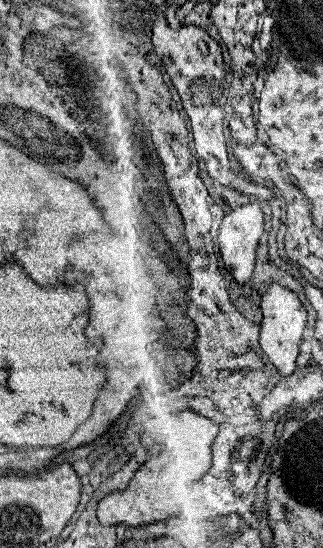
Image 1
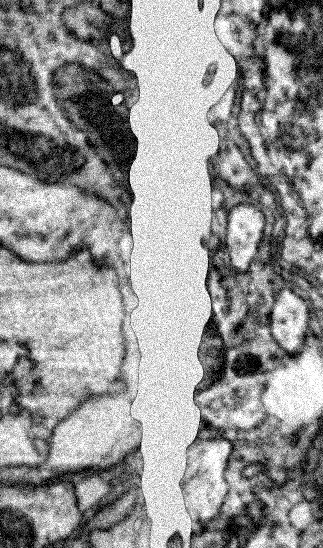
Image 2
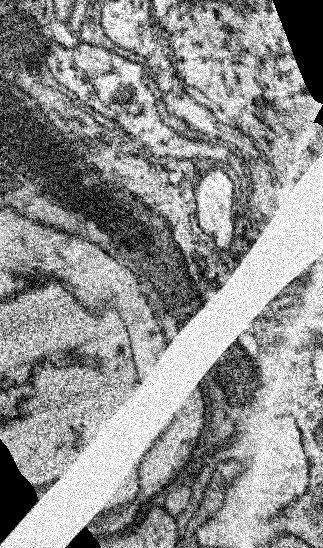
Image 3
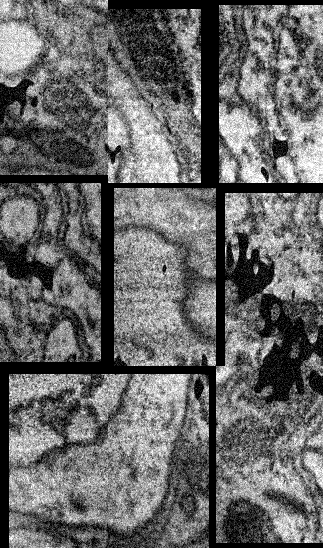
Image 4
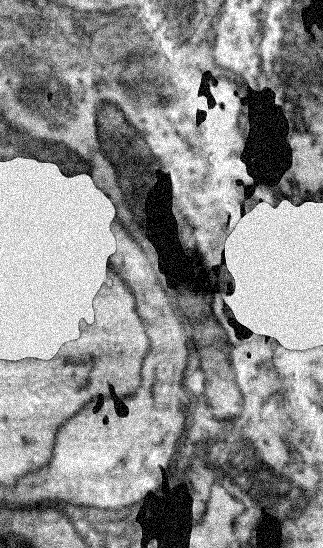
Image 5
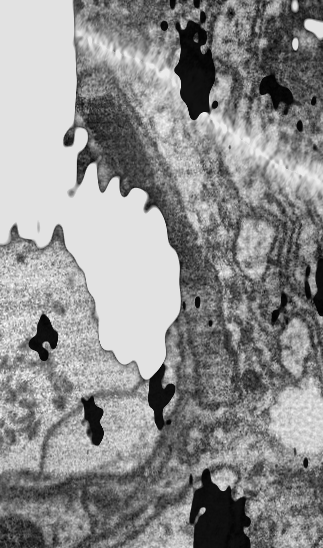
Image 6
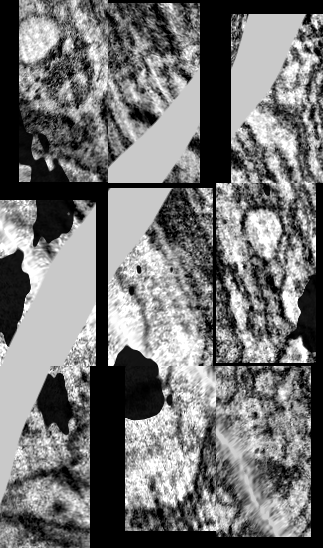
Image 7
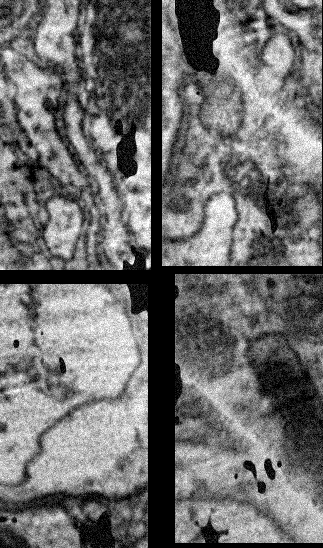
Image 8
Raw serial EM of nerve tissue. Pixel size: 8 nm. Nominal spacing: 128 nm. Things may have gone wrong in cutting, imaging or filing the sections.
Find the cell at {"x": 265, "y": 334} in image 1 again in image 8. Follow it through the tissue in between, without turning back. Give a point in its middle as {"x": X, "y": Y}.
{"x": 278, "y": 58}

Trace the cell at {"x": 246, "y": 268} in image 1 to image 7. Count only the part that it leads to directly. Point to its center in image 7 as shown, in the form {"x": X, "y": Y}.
{"x": 263, "y": 226}

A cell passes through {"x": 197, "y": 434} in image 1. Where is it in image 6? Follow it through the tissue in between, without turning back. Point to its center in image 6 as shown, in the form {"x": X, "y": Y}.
{"x": 188, "y": 537}

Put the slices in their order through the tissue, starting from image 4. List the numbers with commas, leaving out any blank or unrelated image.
4, 7, 5, 8, 6, 2, 3, 1

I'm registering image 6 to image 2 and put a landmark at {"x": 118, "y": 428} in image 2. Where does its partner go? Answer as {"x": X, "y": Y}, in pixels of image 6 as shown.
{"x": 131, "y": 422}

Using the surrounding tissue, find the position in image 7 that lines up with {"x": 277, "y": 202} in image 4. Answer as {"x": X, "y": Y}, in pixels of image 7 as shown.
{"x": 267, "y": 373}

